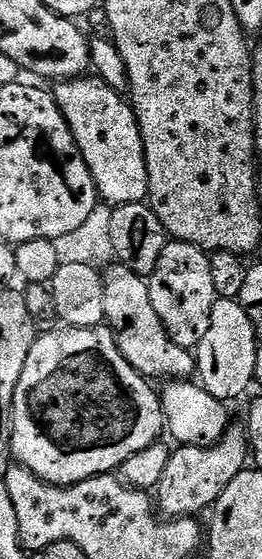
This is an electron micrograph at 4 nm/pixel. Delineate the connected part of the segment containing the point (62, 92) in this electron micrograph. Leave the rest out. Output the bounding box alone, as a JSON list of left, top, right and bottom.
[54,78,148,206]

